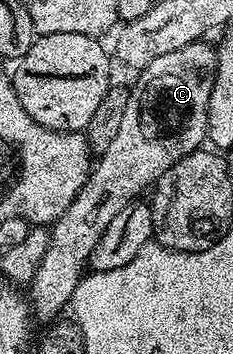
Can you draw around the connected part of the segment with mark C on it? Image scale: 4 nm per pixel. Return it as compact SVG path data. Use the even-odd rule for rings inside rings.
M200 39L185 47L177 47L177 51L169 51L169 55L157 55L153 63L138 70L139 78L136 79L135 86L130 86L128 106L125 107L117 135L109 147L98 154L87 182L81 187L73 203L69 203L67 210L50 226L49 248L45 251L45 259L41 259L41 265L37 267L29 286L29 304L38 320L40 317L41 320L50 322L60 316L58 313L62 309L64 312L70 306L77 283L88 272L93 247L97 247L101 235L105 235L105 227L113 223L113 218L121 212L121 207L136 200L142 194L139 193L142 189L150 190L161 174L173 167L173 163L177 163L207 141L209 91L215 78L215 51L207 43Z

